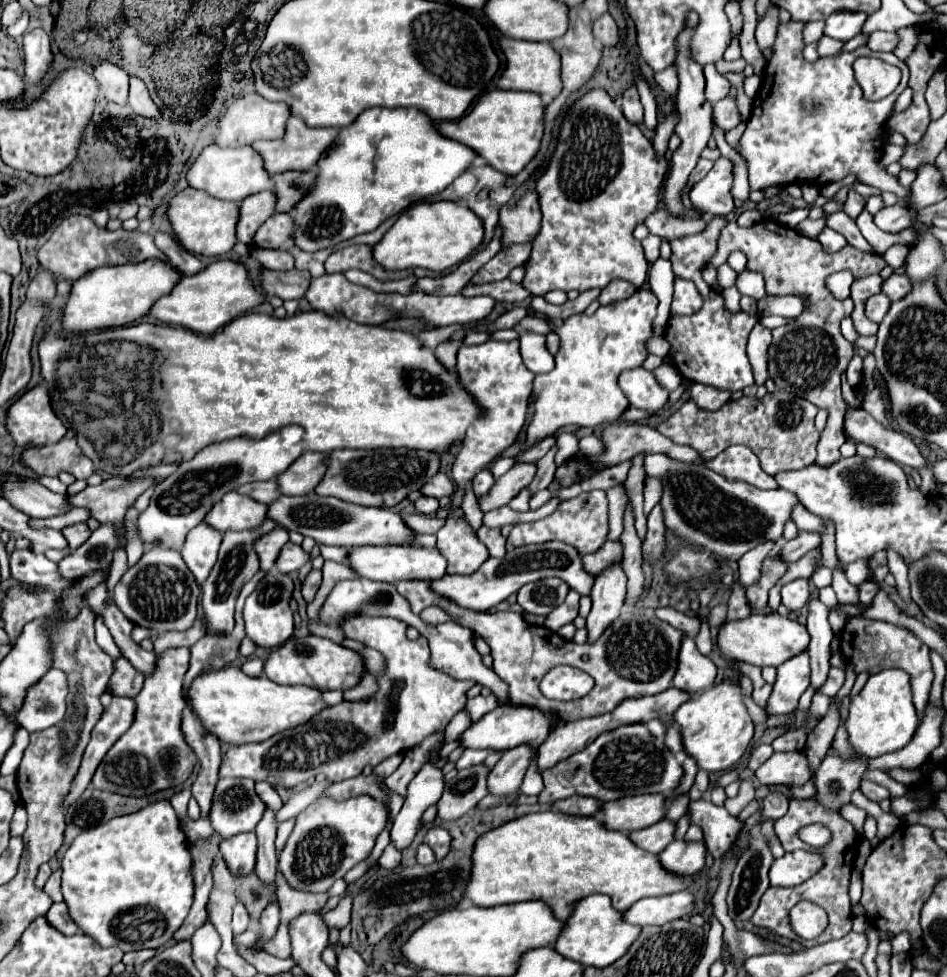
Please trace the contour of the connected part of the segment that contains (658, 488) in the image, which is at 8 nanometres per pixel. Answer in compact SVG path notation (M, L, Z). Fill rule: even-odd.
M656 477L647 478L650 479L645 480L643 490L645 509L644 511L646 516L648 516L653 507L659 503L663 493L663 488L660 479L654 479Z

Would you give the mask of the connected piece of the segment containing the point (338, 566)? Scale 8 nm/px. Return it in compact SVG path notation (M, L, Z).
M325 560L325 566L323 566L323 584L321 584L321 588L319 588L317 594L315 594L315 600L307 606L309 616L311 616L315 622L319 622L317 612L319 612L319 608L321 608L321 604L325 602L327 594L331 592L331 588L333 588L337 582L341 582L341 580L351 580L351 578L355 578L355 576L357 576L357 574L353 572L353 568L351 568L347 562L331 562L331 560Z

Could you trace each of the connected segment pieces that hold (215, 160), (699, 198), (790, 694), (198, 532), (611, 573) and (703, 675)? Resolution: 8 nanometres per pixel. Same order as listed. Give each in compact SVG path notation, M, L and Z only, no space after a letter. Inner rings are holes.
M215 144L207 146L187 172L187 182L189 186L207 190L211 196L221 200L245 200L245 196L263 190L273 190L271 174L263 168L263 158L259 156L259 152L253 152L251 146L241 148L221 148Z
M719 156L709 174L691 190L691 200L707 214L727 216L733 210L733 162Z
M801 652L777 668L777 680L765 706L767 716L793 712L807 686L809 686L809 656L807 652Z
M201 522L197 528L189 532L187 542L181 548L181 556L199 584L203 584L203 580L209 576L217 560L221 538L223 534L219 534L219 530L209 528L205 522Z
M613 564L595 578L591 592L593 608L587 616L587 642L593 644L605 628L619 616L625 600L627 576L621 570L621 564Z
M685 636L681 640L679 664L673 678L673 686L687 692L699 692L705 690L707 686L713 686L715 674L717 674L715 664L697 650L695 640Z

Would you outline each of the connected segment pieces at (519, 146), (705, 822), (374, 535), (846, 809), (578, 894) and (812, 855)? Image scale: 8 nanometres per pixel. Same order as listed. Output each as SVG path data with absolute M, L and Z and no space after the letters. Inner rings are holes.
M491 90L483 94L477 104L459 120L439 124L439 130L483 156L493 168L503 174L519 174L539 152L543 138L543 116L545 106L539 94L535 92L513 92L513 90Z
M697 800L689 804L691 812L691 824L697 824L703 828L705 842L709 854L717 860L723 858L725 852L735 844L743 822L735 816L731 816L723 806L715 806L709 800Z
M317 494L307 496L281 496L269 506L269 518L279 522L283 528L299 532L313 538L317 544L327 546L387 546L387 544L405 544L411 546L415 540L413 530L403 522L403 518L387 508L367 508L361 504L347 504L339 498L325 498Z
M848 804L841 808L840 814L844 819L853 824L859 835L863 833L863 825L867 816L867 813L864 810L853 804Z
M535 812L519 820L511 820L493 832L481 836L473 852L473 878L465 890L465 898L473 900L477 906L499 906L525 900L543 900L547 902L555 916L565 920L573 912L573 904L587 898L589 894L607 894L613 900L613 908L625 912L641 898L661 896L689 888L695 882L695 876L679 876L667 872L657 854L645 852L635 846L625 832L605 828L599 818L571 816L561 812Z
M795 850L785 854L783 858L773 860L769 870L771 886L797 886L815 876L823 868L823 858L819 852Z

